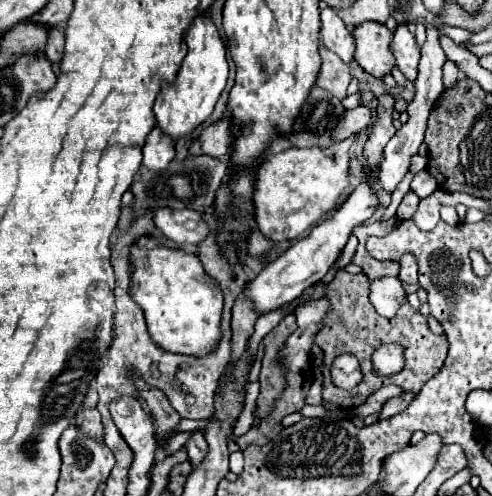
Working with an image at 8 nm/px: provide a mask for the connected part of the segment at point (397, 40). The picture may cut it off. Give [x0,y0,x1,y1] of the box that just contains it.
[392,25,420,81]

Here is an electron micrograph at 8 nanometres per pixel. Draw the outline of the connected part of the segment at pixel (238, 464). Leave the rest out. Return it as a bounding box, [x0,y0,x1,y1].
[229,450,244,475]

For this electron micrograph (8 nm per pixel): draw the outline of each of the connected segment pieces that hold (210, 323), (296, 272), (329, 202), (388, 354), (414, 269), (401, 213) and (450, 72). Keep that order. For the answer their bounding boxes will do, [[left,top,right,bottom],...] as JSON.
[[130,245,224,357],[244,179,380,313],[254,134,358,241],[372,343,404,373],[400,253,418,283],[396,191,420,219],[443,60,463,89]]

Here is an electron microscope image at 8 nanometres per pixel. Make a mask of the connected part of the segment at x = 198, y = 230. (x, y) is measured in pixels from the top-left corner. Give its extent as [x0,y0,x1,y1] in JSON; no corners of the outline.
[154,209,210,245]

